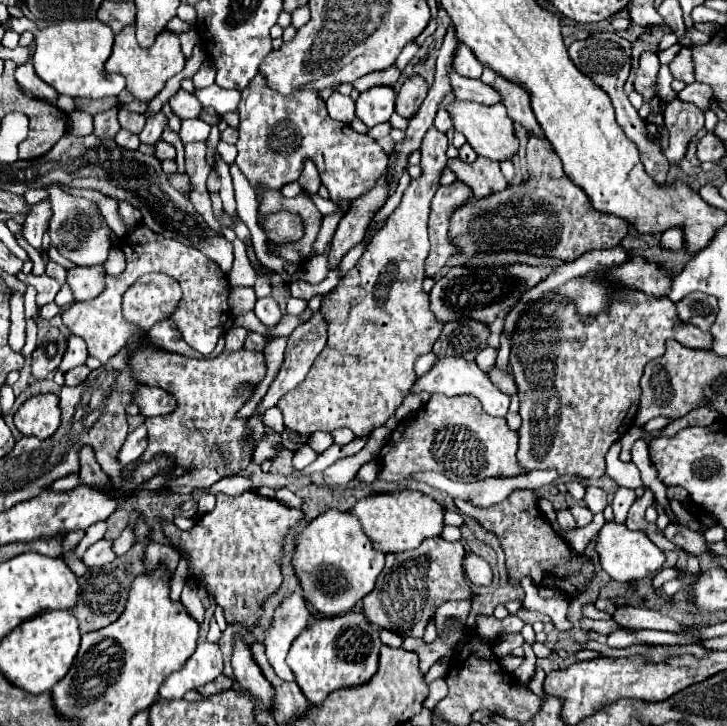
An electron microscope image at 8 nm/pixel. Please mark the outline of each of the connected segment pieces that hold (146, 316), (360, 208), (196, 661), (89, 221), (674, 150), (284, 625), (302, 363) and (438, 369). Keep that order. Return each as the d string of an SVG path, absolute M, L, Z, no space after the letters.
M145 274L123 294L123 314L127 320L141 324L145 332L155 322L165 320L179 298L181 288L177 288L173 278L165 274Z
M381 176L381 182L377 182L377 188L369 192L369 196L361 196L351 202L351 210L341 218L337 232L333 236L333 250L329 254L329 268L333 268L347 252L353 248L361 238L365 236L365 230L369 226L371 214L383 204L387 196L387 176Z
M203 642L197 646L193 656L185 662L185 666L167 680L159 688L161 700L179 700L189 690L197 690L207 682L215 680L223 672L223 658L217 644Z
M55 184L45 186L49 198L53 200L53 220L49 224L49 240L59 250L59 254L77 266L95 266L107 260L111 242L109 242L109 226L101 216L95 202L85 198L75 198L71 194L61 192Z
M673 100L667 104L663 118L665 128L669 130L669 148L665 150L665 158L673 164L681 164L689 140L703 128L703 112L695 104Z
M293 592L279 604L279 608L275 608L275 616L273 616L269 628L265 630L263 644L267 650L269 664L273 666L275 674L281 680L287 680L287 682L293 680L293 672L287 666L285 656L287 656L293 640L305 628L309 628L311 622L313 622L313 614L307 608L307 600L303 598L301 592Z
M317 310L307 322L299 324L299 326L291 332L289 342L287 342L287 350L285 350L285 360L283 360L283 364L281 364L281 370L279 370L277 378L271 382L271 386L269 386L267 394L263 396L263 400L257 404L255 416L263 416L263 412L269 410L271 406L275 406L275 404L279 402L279 398L281 398L285 392L293 390L301 380L305 380L305 376L307 376L307 372L309 372L313 360L315 360L317 354L323 350L325 342L327 342L327 320L323 318L323 312Z
M445 356L439 358L437 364L423 376L419 376L411 388L411 394L445 394L445 396L461 396L461 394L471 394L475 398L479 398L479 402L483 404L483 410L491 416L495 416L495 412L507 412L509 410L509 396L503 394L499 388L495 388L489 380L489 376L475 364L469 360L461 360L455 356Z

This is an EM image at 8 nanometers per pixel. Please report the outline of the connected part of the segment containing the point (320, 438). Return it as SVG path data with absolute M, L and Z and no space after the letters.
M315 432L315 434L309 438L309 446L311 446L317 454L323 454L329 446L333 446L333 438L331 438L331 434L327 434L327 432Z

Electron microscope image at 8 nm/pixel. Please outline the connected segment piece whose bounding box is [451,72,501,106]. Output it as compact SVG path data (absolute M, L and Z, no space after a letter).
M453 72L451 84L453 84L453 92L455 92L457 100L461 100L461 102L479 102L479 104L485 104L485 106L501 102L499 92L493 90L493 88L489 88L481 80L463 78L457 72Z

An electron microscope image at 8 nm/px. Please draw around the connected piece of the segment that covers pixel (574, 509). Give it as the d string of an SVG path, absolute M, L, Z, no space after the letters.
M575 504L575 506L571 506L569 510L571 510L571 514L573 514L577 526L587 526L587 524L591 522L591 518L593 518L593 514L591 514L591 510L589 510L587 506Z

